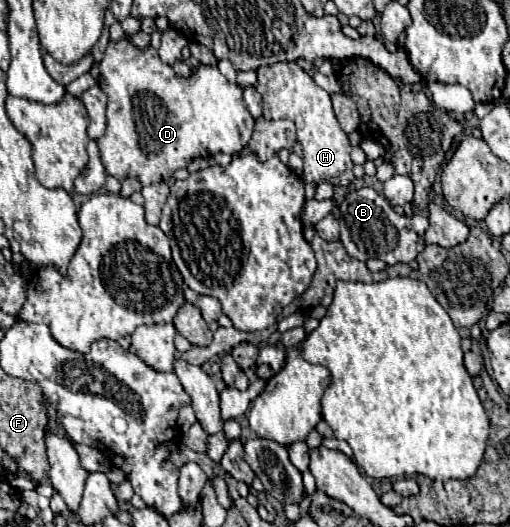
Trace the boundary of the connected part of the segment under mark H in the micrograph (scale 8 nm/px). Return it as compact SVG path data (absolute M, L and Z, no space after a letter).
M295 61L275 63L271 67L259 67L255 89L263 97L265 119L291 119L297 125L297 141L301 143L305 161L303 179L313 185L323 181L329 181L335 187L351 185L351 181L355 179L351 161L351 143L333 113L329 93L323 91L311 79L311 75L305 73Z

